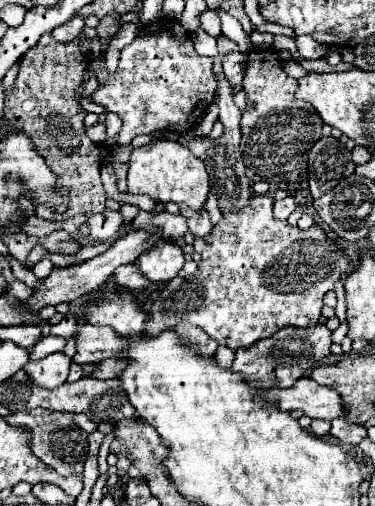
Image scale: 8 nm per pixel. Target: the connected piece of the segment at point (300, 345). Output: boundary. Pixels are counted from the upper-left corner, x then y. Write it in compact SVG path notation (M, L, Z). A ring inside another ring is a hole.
M325 324L313 328L283 328L271 336L271 340L259 340L255 348L237 350L231 370L245 374L247 382L257 388L291 388L307 370L319 368L323 358L331 356L331 344L331 330Z

